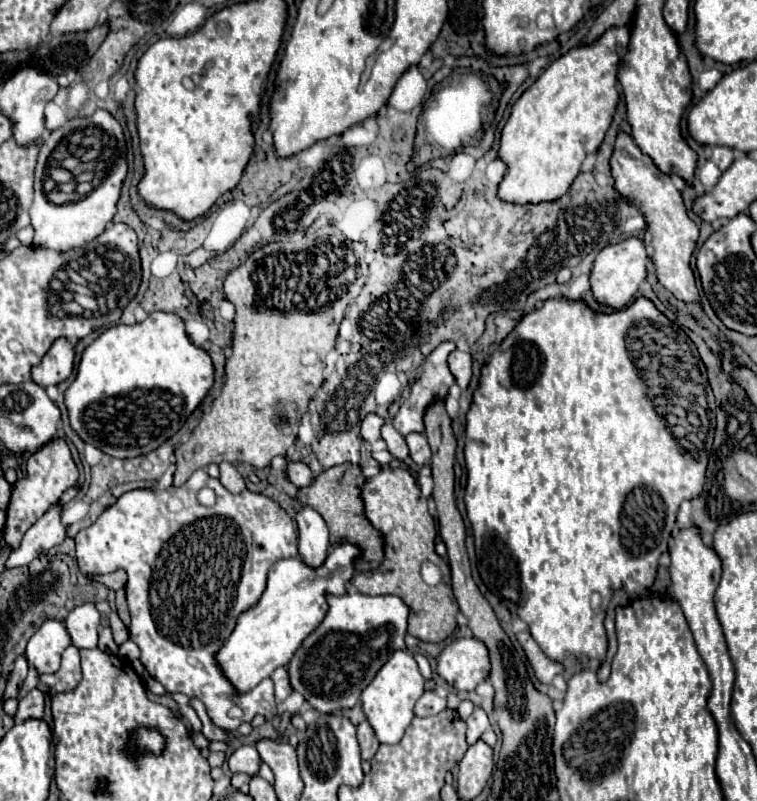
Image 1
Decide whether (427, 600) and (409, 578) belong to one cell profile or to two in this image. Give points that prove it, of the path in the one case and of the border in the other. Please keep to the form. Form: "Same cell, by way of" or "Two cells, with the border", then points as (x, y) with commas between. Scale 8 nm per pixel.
Same cell, by way of (419, 589)

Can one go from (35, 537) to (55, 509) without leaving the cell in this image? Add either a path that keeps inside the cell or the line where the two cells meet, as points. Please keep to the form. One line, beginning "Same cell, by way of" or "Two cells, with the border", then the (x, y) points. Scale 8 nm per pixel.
Same cell, by way of (50, 530)

